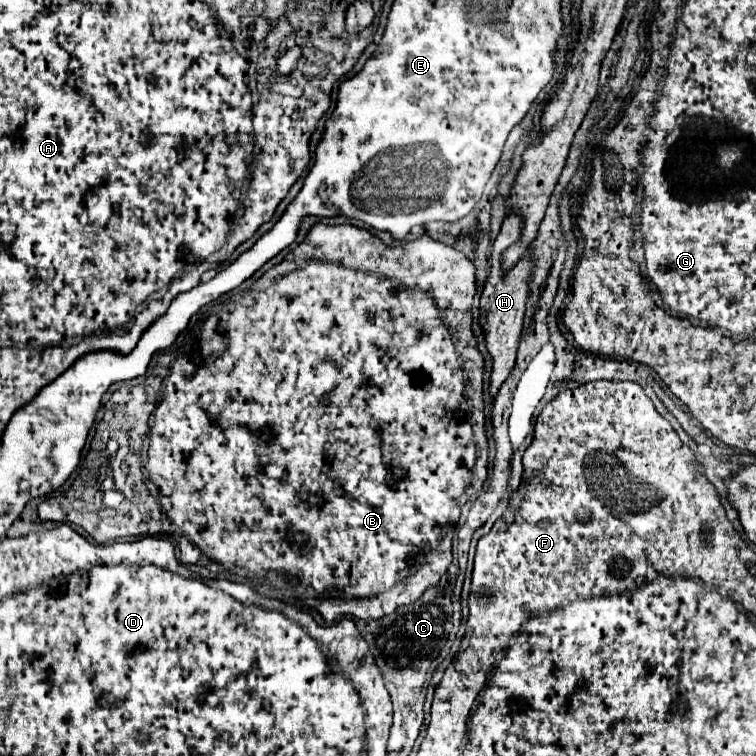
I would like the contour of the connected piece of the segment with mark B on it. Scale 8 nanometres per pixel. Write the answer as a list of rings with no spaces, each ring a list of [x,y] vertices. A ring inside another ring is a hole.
[[[317,222],[307,232],[305,240],[299,246],[295,246],[283,258],[281,264],[269,270],[269,278],[271,278],[271,272],[277,272],[275,276],[277,280],[269,280],[273,284],[267,290],[245,292],[239,298],[225,302],[217,314],[209,316],[203,322],[195,348],[191,348],[189,352],[181,352],[177,360],[173,362],[169,376],[163,380],[165,390],[161,394],[161,402],[155,410],[155,418],[151,424],[151,432],[149,432],[151,444],[147,452],[149,460],[145,468],[149,472],[149,480],[155,484],[163,512],[181,530],[179,538],[187,536],[179,544],[183,546],[181,556],[189,564],[199,564],[199,566],[209,564],[211,572],[219,572],[219,564],[223,564],[223,572],[241,574],[257,582],[257,588],[269,590],[271,586],[273,598],[281,602],[295,604],[297,600],[301,604],[301,594],[303,594],[307,604],[313,606],[327,622],[333,622],[337,616],[343,616],[343,610],[347,610],[347,598],[355,598],[351,600],[353,604],[357,604],[355,616],[379,620],[395,612],[399,606],[419,600],[427,588],[433,588],[439,584],[441,576],[447,572],[453,560],[451,542],[447,550],[441,550],[441,544],[443,544],[441,532],[453,538],[455,522],[449,520],[451,510],[457,505],[464,505],[473,497],[473,494],[482,490],[488,478],[489,444],[486,438],[485,414],[483,414],[485,404],[483,404],[483,394],[481,394],[485,360],[477,348],[477,340],[471,330],[473,328],[471,308],[473,308],[473,296],[477,292],[475,264],[463,252],[451,246],[445,246],[429,236],[421,236],[421,238],[415,238],[401,246],[391,248],[391,246],[385,246],[377,236],[373,236],[365,228],[359,228],[353,224],[327,226],[327,224]],[[419,552],[429,552],[429,554],[427,558],[423,558],[423,562],[415,564]],[[261,564],[271,564],[271,580],[267,580]]]

